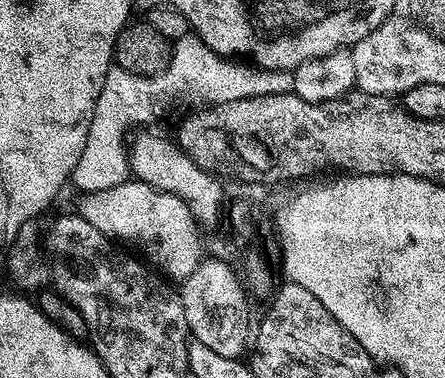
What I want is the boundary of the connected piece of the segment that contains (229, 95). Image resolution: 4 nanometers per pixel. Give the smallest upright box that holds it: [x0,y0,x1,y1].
[70,33,295,192]

